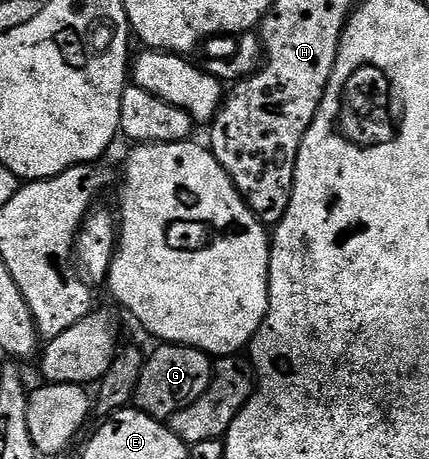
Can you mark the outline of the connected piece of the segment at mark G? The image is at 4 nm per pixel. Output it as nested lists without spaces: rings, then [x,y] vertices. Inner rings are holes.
[[[159,345],[155,352],[146,356],[141,377],[137,381],[137,389],[133,400],[134,406],[160,421],[170,421],[181,409],[193,405],[211,380],[213,370],[212,356],[196,347],[180,347],[178,345]]]

